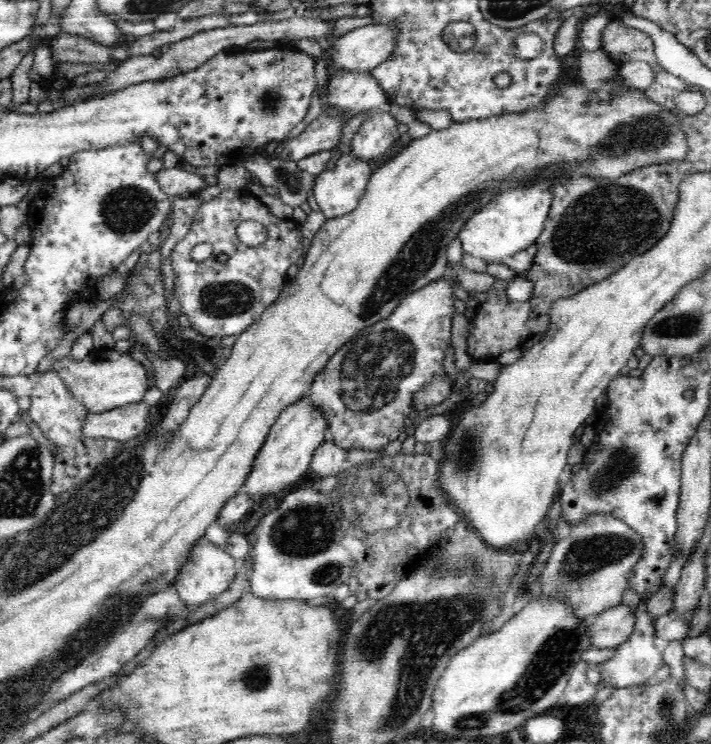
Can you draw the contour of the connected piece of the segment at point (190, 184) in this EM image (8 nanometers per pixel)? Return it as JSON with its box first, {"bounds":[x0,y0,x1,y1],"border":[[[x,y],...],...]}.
{"bounds":[154,168,208,196],"border":[[[166,168],[166,170],[158,170],[154,174],[154,178],[160,184],[160,190],[166,192],[168,196],[176,196],[176,194],[184,194],[184,192],[202,192],[204,186],[208,186],[206,182],[206,174],[190,174],[176,168]]]}

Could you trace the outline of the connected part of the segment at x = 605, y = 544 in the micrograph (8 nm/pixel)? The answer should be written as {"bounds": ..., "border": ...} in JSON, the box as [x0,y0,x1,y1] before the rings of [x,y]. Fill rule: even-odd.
{"bounds":[542,514,644,620],"border":[[[590,514],[576,524],[570,524],[570,534],[558,540],[546,562],[542,594],[564,596],[576,610],[578,618],[594,620],[600,612],[622,602],[622,592],[628,590],[632,568],[644,554],[642,536],[612,514]]]}

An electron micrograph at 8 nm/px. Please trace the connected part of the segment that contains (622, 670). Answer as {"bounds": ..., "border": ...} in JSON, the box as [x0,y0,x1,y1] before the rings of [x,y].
{"bounds":[598,594,664,690],"border":[[[644,594],[640,598],[640,606],[636,608],[636,628],[634,632],[630,634],[630,638],[618,646],[618,652],[616,652],[616,658],[614,660],[608,660],[606,664],[602,664],[598,670],[604,674],[604,684],[606,686],[616,686],[618,690],[620,688],[628,688],[628,686],[636,686],[636,684],[644,684],[644,682],[654,682],[654,676],[656,672],[662,668],[664,664],[664,654],[658,650],[656,646],[656,620],[652,618],[652,614],[648,612],[648,602],[654,594]]]}

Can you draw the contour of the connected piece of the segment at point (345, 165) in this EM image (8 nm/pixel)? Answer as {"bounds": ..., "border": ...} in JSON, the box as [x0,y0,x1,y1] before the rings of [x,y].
{"bounds":[314,152,372,220],"border":[[[344,152],[336,160],[334,168],[316,176],[314,198],[320,204],[320,212],[326,220],[342,218],[354,212],[368,190],[372,178],[372,168],[368,162],[356,160],[352,152]]]}

